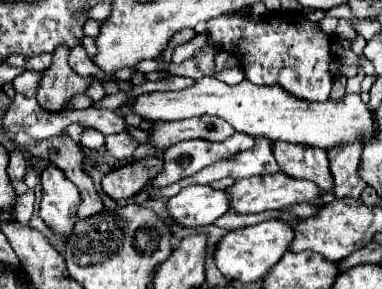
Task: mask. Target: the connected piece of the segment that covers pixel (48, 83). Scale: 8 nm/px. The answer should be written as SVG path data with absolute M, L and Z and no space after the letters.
M59 47L53 53L53 65L51 69L43 71L41 79L41 97L37 97L39 105L49 113L59 113L69 107L69 101L75 95L85 93L93 77L81 77L67 65L69 51L67 47Z

